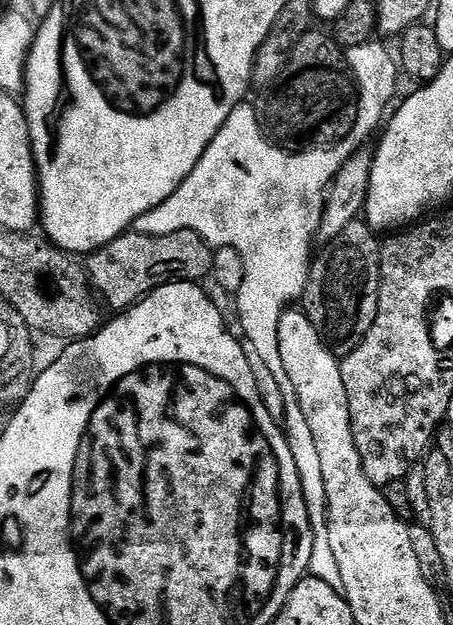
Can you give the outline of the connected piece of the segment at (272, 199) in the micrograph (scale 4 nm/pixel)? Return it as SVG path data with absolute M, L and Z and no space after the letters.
M377 45L356 46L347 51L349 67L357 80L360 108L353 131L340 142L315 150L282 150L267 137L258 111L254 107L253 111L249 104L242 104L227 116L227 124L219 128L215 140L211 140L207 152L203 152L199 164L195 164L191 176L187 176L187 180L183 180L163 204L139 216L139 220L132 224L136 233L147 236L171 236L171 232L193 230L210 246L235 248L239 256L243 256L245 286L235 295L237 314L241 317L240 333L254 344L282 389L286 405L283 429L289 441L288 452L293 459L295 477L303 484L303 496L307 500L309 523L313 529L309 570L312 577L322 578L336 590L341 590L341 577L339 564L335 564L335 555L331 553L323 467L319 451L315 449L315 436L307 425L307 416L303 416L303 408L299 408L295 384L291 384L291 376L287 376L283 355L279 352L279 320L296 303L293 302L296 298L298 301L305 297L309 267L315 254L313 237L316 239L321 229L327 191L349 158L359 153L364 147L361 145L373 133L376 135L382 129L394 105L399 62L394 55L393 58L389 55L387 47Z

